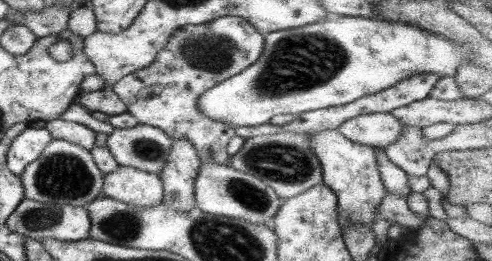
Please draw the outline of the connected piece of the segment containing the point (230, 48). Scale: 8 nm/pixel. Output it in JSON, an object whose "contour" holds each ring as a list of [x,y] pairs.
{"contour":[[[222,16],[199,25],[185,25],[173,30],[165,47],[158,52],[149,66],[123,76],[117,83],[111,85],[110,89],[125,104],[126,112],[137,119],[137,123],[158,128],[172,139],[187,139],[193,145],[201,164],[228,163],[229,158],[225,150],[229,139],[234,135],[234,129],[221,121],[213,121],[205,117],[197,109],[197,98],[209,87],[239,74],[246,66],[253,64],[259,59],[263,46],[264,34],[259,33],[249,22],[237,16]]]}

